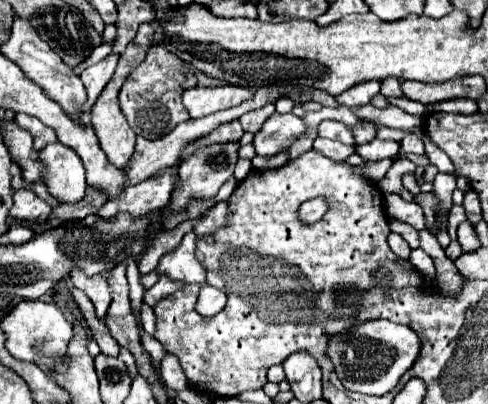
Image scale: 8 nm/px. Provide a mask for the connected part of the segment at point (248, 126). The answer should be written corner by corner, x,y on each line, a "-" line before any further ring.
266,104
266,106
260,108
260,110
246,112
244,116
240,116
240,124
242,124
242,128
244,128
246,132
256,134
256,132
262,128
262,124
264,124
272,114
274,114
274,104

